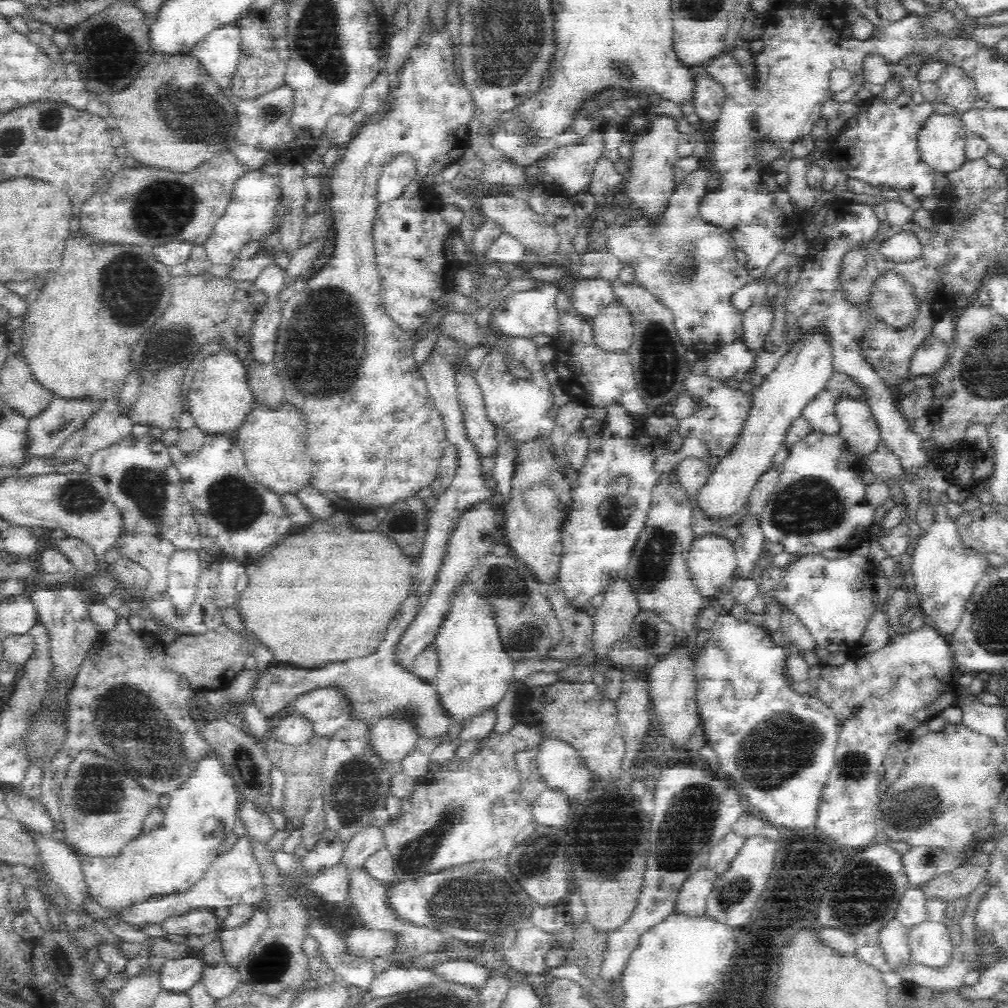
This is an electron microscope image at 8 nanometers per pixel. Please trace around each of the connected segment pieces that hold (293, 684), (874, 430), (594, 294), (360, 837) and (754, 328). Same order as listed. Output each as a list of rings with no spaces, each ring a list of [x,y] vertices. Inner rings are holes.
[[[413,559],[410,566],[410,592],[408,598],[402,603],[402,610],[396,614],[396,618],[390,622],[388,632],[380,643],[378,650],[366,658],[336,662],[318,669],[305,669],[305,667],[293,667],[284,663],[273,662],[261,672],[253,691],[250,693],[253,704],[260,711],[271,718],[280,711],[284,711],[296,698],[302,694],[310,693],[318,688],[342,689],[352,703],[352,718],[364,719],[366,723],[377,724],[382,718],[390,714],[402,711],[414,711],[417,716],[418,726],[422,739],[442,743],[451,726],[451,720],[443,713],[439,705],[439,697],[432,685],[425,684],[414,675],[411,670],[402,670],[394,664],[394,648],[407,626],[414,620],[420,606],[417,597],[417,574],[420,562]]]
[[[840,391],[835,396],[834,414],[840,423],[839,435],[846,441],[848,450],[860,459],[872,454],[881,436],[866,402],[857,395]]]
[[[605,279],[577,280],[572,290],[571,304],[576,315],[591,320],[601,308],[615,301],[611,283]]]
[[[373,825],[360,830],[345,848],[341,862],[350,867],[365,866],[368,858],[384,846],[385,835],[385,828]]]
[[[764,301],[760,306],[751,306],[743,313],[742,343],[755,357],[766,350],[767,336],[774,318],[772,304]]]

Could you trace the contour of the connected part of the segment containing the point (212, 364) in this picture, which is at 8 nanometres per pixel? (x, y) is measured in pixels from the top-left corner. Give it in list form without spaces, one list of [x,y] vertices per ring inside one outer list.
[[[222,348],[220,352],[207,356],[202,364],[198,364],[186,402],[195,425],[208,436],[238,431],[255,408],[255,398],[248,382],[248,367],[249,363],[230,348]]]

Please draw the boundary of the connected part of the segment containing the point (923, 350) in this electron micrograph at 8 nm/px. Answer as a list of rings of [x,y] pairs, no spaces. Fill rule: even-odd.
[[[928,336],[914,354],[909,368],[911,378],[919,376],[933,376],[945,364],[951,346],[944,344],[936,336]]]

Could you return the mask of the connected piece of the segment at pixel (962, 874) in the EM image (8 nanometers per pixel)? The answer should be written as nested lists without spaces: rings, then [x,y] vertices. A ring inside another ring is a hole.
[[[980,850],[972,855],[967,864],[934,876],[921,889],[928,900],[939,899],[945,903],[968,896],[986,879],[989,864],[990,855]]]

